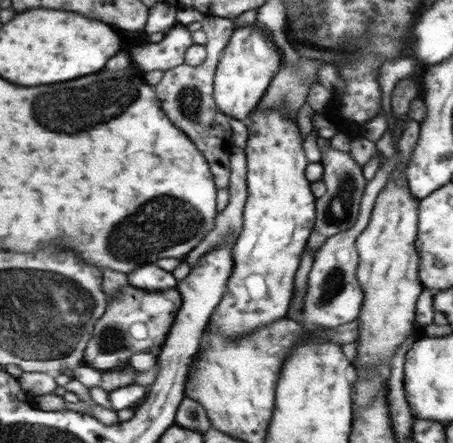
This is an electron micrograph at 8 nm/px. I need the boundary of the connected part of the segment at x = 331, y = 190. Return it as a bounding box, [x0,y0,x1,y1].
[307,143,367,257]

